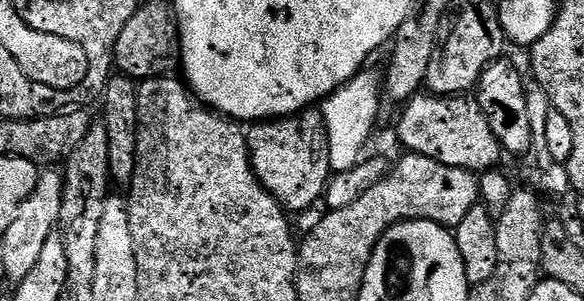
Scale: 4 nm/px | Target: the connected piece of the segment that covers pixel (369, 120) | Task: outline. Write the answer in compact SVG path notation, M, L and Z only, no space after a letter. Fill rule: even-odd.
M369 72L356 73L346 85L341 85L330 93L320 106L321 113L325 116L333 173L347 171L362 160L366 152L365 144L368 143L369 136L373 133L373 124L377 121L377 112L383 109L382 78Z

